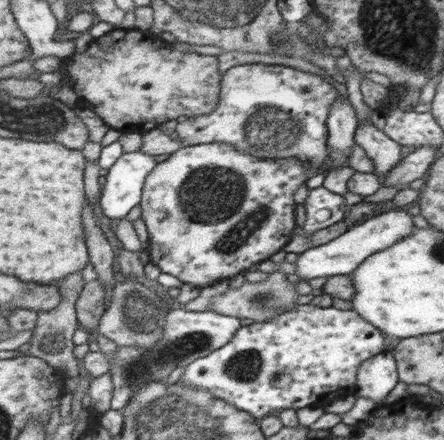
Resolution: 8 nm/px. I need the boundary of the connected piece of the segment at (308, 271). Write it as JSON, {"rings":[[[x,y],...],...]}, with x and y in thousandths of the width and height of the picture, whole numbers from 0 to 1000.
{"rings":[[[914,473],[860,482],[822,505],[800,509],[764,539],[739,552],[696,564],[676,575],[664,593],[664,636],[698,641],[709,630],[745,630],[748,625],[788,623],[795,614],[836,577],[867,566],[872,559],[921,536],[930,527],[935,509],[930,491],[917,484]]]}

